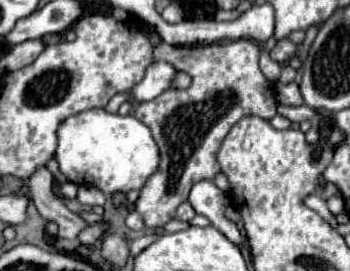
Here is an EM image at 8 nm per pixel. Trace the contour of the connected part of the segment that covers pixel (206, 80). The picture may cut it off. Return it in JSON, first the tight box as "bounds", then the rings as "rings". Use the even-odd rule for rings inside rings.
{"bounds":[135,39,277,231],"rings":[[[253,39],[199,47],[173,47],[161,43],[153,49],[153,59],[167,61],[177,69],[187,69],[191,87],[167,89],[157,99],[135,107],[135,117],[151,129],[161,155],[157,171],[145,181],[135,201],[135,211],[151,231],[161,229],[175,217],[177,207],[187,201],[197,181],[215,179],[219,173],[217,151],[229,129],[241,117],[259,115],[271,119],[277,113],[273,87],[259,69],[259,45]]]}

